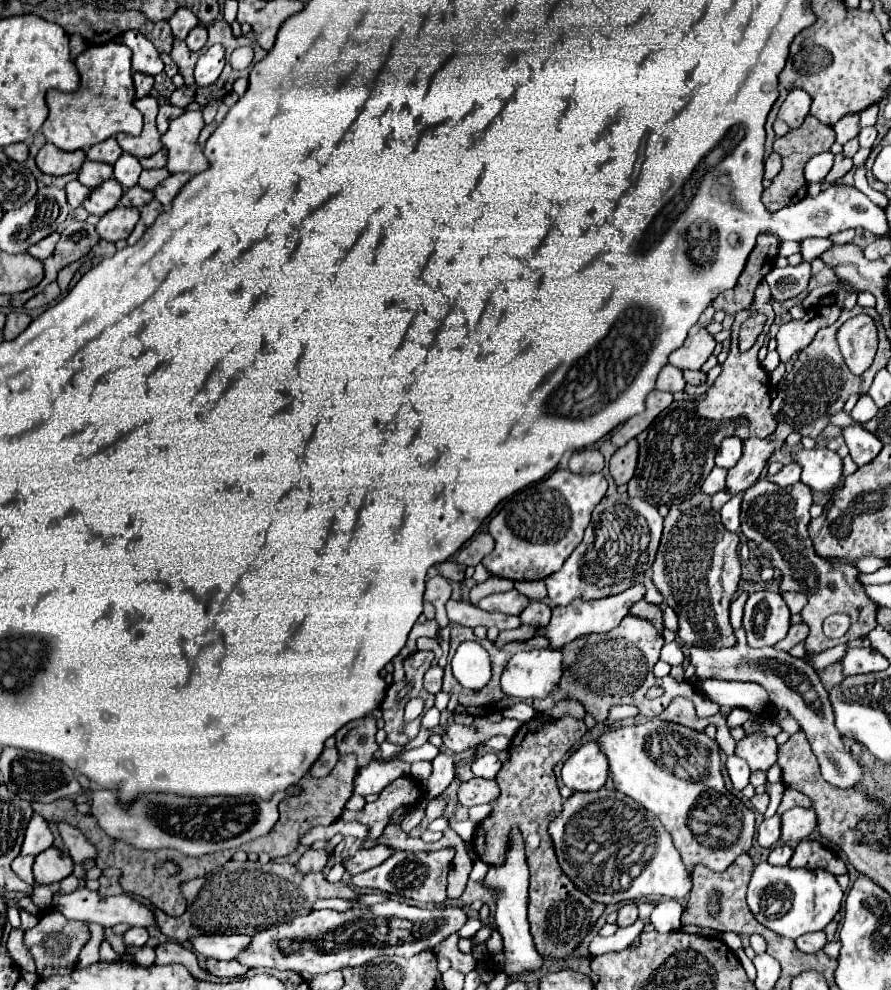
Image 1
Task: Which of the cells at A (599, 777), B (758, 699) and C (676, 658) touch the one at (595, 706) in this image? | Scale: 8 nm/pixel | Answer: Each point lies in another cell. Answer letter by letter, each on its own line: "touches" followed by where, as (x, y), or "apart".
A: apart
B: touches (710, 699)
C: touches (660, 650)

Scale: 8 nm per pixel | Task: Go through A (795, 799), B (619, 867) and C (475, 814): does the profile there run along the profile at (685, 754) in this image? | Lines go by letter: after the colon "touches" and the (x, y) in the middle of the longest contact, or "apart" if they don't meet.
A: apart
B: touches (662, 824)
C: apart

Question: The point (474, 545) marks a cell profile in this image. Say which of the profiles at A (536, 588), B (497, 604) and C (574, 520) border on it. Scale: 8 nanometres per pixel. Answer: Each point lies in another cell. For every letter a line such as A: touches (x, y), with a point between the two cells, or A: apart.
A: apart
B: apart
C: touches (493, 548)

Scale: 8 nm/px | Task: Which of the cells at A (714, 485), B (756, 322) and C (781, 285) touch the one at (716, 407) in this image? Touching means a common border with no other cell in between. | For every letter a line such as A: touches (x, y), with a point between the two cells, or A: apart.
A: touches (705, 478)
B: touches (758, 335)
C: touches (769, 287)

